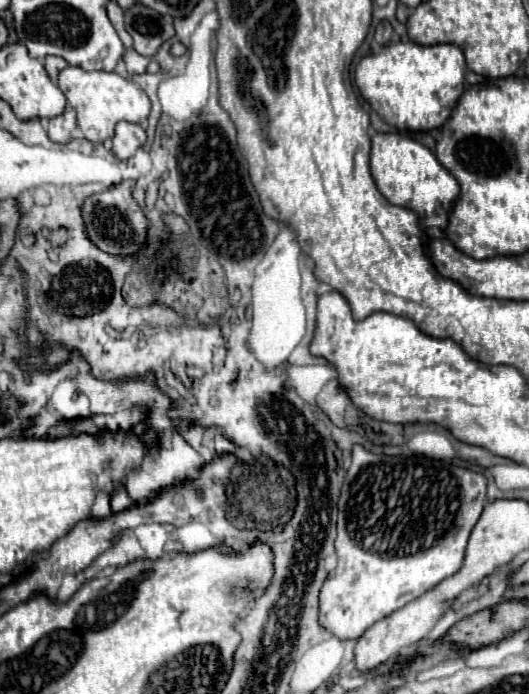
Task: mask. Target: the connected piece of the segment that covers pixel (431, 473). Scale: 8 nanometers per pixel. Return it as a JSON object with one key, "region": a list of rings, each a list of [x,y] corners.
{"region":[[[354,445],[352,465],[346,473],[338,501],[338,565],[320,591],[320,623],[340,639],[358,639],[368,627],[382,621],[406,603],[452,577],[464,565],[468,537],[480,519],[488,479],[482,473],[454,467],[420,455],[374,455]]]}

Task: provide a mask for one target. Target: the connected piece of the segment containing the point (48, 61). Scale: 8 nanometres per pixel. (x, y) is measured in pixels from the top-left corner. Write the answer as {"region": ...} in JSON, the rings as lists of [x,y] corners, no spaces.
{"region":[[[48,55],[46,59],[44,59],[44,67],[46,67],[46,71],[48,71],[48,75],[50,75],[50,79],[56,83],[56,79],[58,79],[58,73],[66,67],[68,63],[62,59],[62,57],[54,57],[54,55]]]}

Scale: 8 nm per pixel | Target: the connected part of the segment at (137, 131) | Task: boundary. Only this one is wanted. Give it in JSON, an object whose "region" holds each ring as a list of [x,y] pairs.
{"region":[[[120,121],[112,137],[112,153],[116,155],[116,159],[126,161],[136,153],[138,147],[144,145],[144,141],[146,141],[146,131],[138,123]]]}

